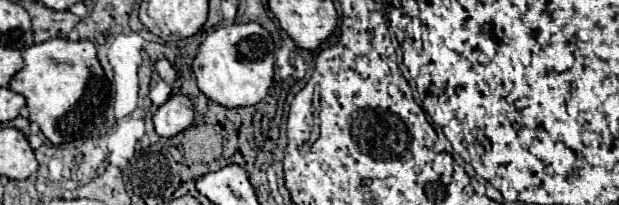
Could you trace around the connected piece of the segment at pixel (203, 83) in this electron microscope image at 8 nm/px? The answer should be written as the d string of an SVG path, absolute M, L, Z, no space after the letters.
M256 22L248 24L232 24L214 30L200 44L198 54L192 62L192 72L196 76L200 92L226 108L252 106L258 104L272 84L274 76L274 56L272 56L272 38L270 34Z

